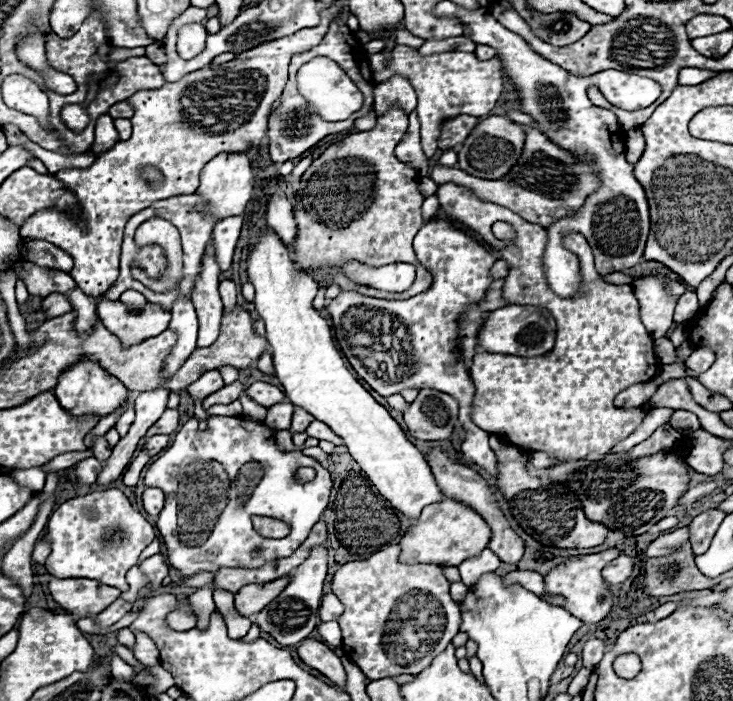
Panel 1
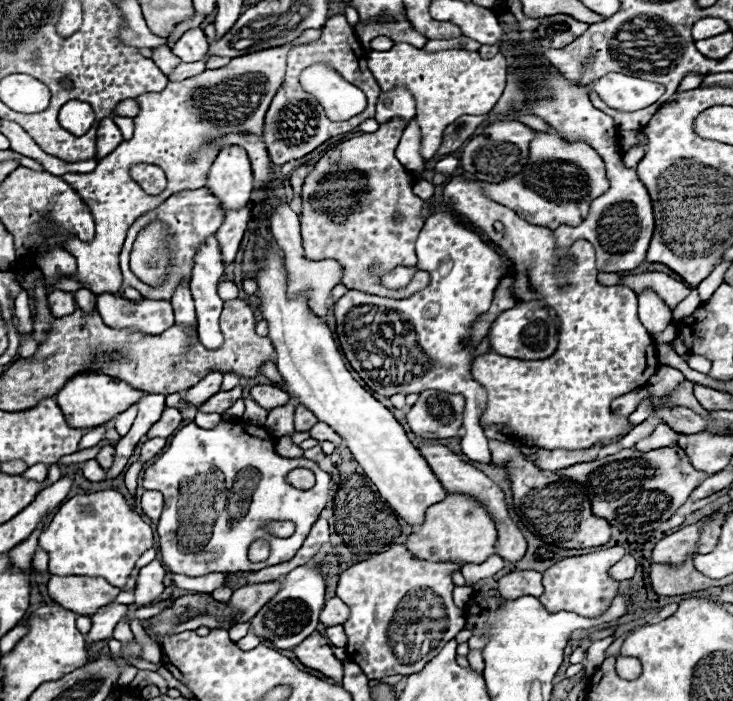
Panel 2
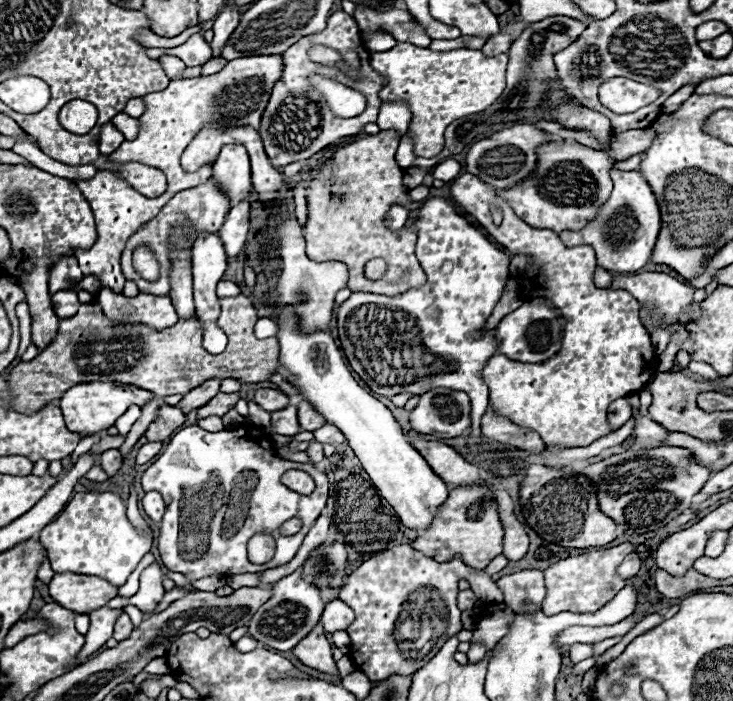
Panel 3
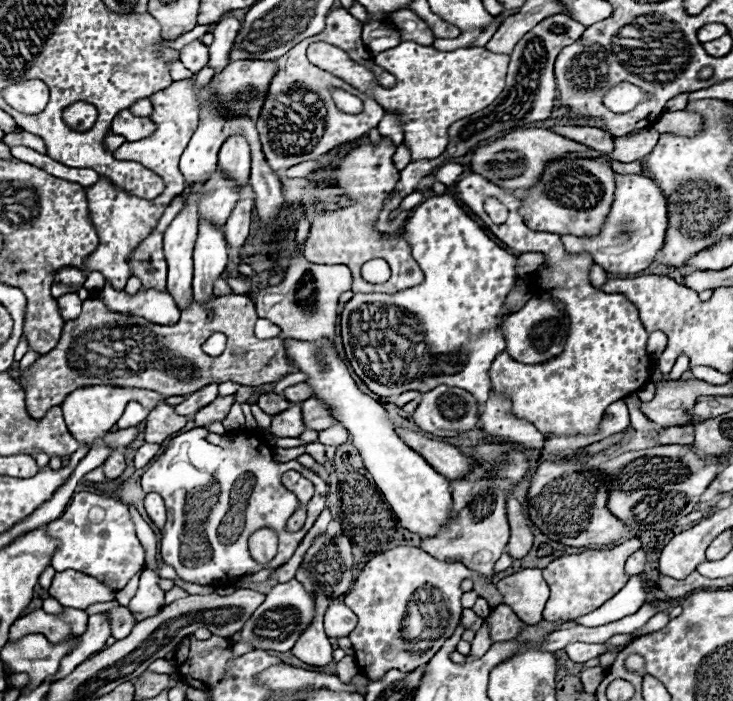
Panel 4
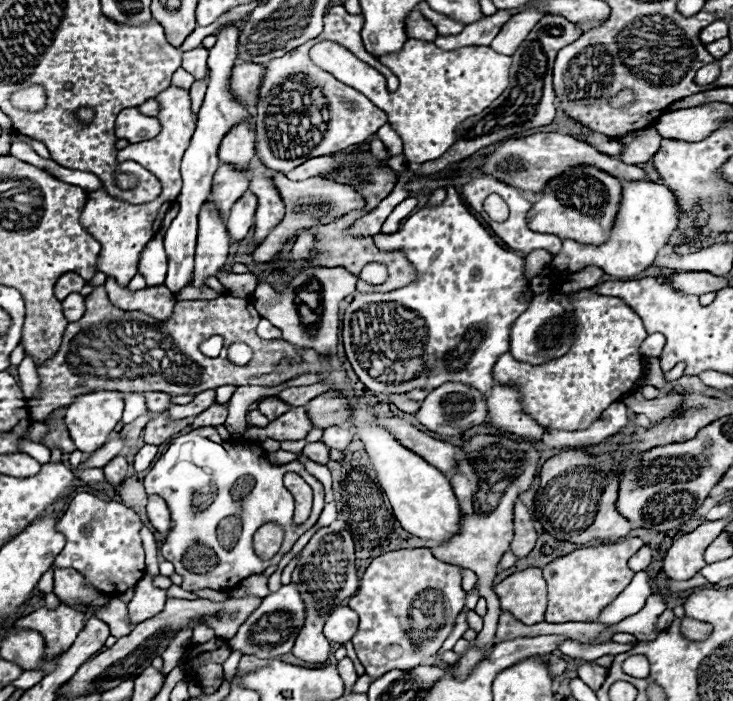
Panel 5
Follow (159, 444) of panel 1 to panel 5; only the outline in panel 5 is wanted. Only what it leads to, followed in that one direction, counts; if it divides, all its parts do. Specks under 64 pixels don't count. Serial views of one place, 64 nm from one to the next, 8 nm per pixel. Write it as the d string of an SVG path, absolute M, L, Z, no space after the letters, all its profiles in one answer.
M144 444L144 446L140 448L140 452L136 454L136 460L134 460L136 472L142 472L142 470L146 470L146 468L152 464L152 460L156 458L156 452L158 452L158 446Z

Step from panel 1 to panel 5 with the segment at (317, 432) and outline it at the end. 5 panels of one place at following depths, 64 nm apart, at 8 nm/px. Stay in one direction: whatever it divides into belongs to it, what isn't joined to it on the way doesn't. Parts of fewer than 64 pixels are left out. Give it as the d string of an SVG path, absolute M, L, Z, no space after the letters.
M332 426L332 428L326 428L324 434L322 434L322 442L330 448L338 448L338 450L344 450L352 440L352 432L344 426Z

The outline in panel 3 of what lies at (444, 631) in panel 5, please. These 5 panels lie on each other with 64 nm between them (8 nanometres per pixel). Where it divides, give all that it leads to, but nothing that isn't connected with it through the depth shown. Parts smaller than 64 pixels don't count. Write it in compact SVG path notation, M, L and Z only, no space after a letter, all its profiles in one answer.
M410 544L394 546L392 550L380 552L366 560L362 566L358 566L350 576L346 576L346 582L338 592L338 598L344 600L356 614L354 622L346 630L350 636L352 662L372 682L384 680L392 676L392 672L410 676L416 670L420 670L428 660L432 660L432 656L436 656L436 652L442 648L446 640L450 640L462 630L460 610L456 606L460 578L480 578L481 582L482 572L475 572L460 560L436 562L414 550Z

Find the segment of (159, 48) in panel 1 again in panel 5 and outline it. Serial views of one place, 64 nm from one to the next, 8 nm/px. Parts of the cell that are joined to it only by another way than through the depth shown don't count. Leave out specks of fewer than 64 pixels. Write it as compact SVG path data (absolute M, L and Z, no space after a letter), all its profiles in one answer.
M178 68L178 70L174 72L174 76L172 76L172 84L182 86L182 88L190 88L192 82L194 82L194 76L192 76L190 72L186 72L184 68Z

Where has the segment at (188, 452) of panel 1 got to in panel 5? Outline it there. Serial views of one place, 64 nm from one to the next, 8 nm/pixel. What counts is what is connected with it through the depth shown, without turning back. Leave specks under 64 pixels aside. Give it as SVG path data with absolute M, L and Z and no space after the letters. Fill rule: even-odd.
M196 428L184 436L178 436L170 442L168 450L154 462L144 478L146 492L162 496L170 508L172 528L168 530L168 538L164 540L160 554L164 560L176 566L176 574L180 574L184 580L184 590L232 590L244 578L260 574L268 566L278 564L280 558L292 550L294 542L316 524L324 508L322 482L306 472L298 460L274 466L266 458L266 450L260 444L214 442L214 434L214 428ZM286 472L296 472L302 478L308 478L314 488L312 514L296 530L292 530L294 498L282 484ZM238 522L242 524L240 536ZM268 522L276 522L284 528L284 542L280 554L276 554L272 560L260 560L252 550L252 536ZM220 526L222 540L218 536Z

